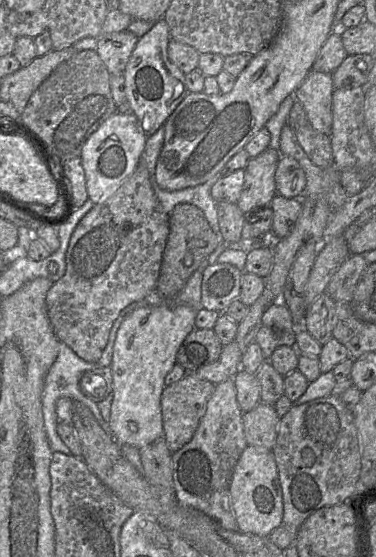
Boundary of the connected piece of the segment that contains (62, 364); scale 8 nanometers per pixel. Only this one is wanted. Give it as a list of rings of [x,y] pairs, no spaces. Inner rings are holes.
[[[61,341],[59,342],[58,356],[45,377],[42,392],[42,412],[44,418],[44,426],[50,443],[50,447],[53,452],[58,451],[64,454],[70,454],[69,448],[64,444],[56,431],[56,427],[58,424],[58,418],[56,415],[56,402],[61,397],[68,397],[72,400],[78,400],[84,403],[92,411],[95,419],[99,422],[99,424],[101,424],[102,426],[106,426],[108,429],[108,422],[103,419],[98,408],[98,403],[90,399],[81,390],[80,387],[80,380],[83,374],[96,368],[98,368],[97,362],[91,363],[83,360],[68,345]]]

